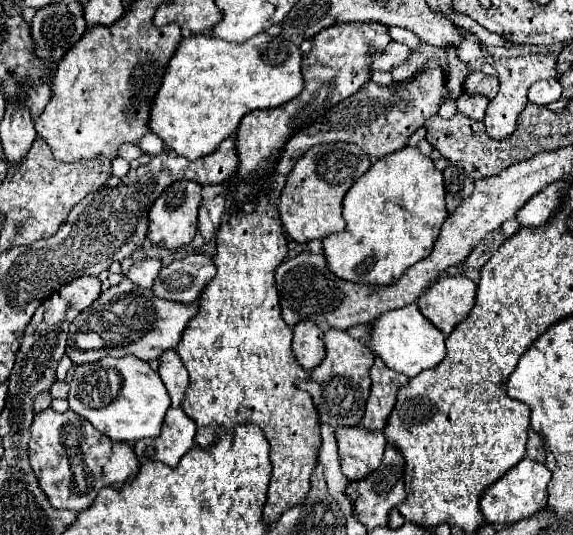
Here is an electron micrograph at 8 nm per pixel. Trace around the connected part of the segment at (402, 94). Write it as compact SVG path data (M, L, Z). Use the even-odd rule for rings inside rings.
M430 65L428 71L420 73L416 79L408 83L394 83L390 87L384 87L374 81L368 81L358 93L334 105L324 115L324 121L314 121L312 125L300 129L280 151L275 173L287 176L290 169L296 165L296 161L312 145L318 143L332 143L332 141L356 143L362 147L364 153L368 153L374 159L404 149L408 145L408 139L414 135L414 131L420 129L428 117L438 113L444 93L446 93L446 81L438 65Z

